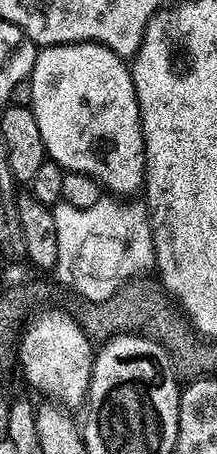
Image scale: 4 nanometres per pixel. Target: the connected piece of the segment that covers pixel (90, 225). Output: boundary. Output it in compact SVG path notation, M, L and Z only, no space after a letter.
M102 197L90 209L78 209L66 202L52 208L58 232L58 261L54 276L69 287L85 304L101 303L143 271L153 270L156 254L152 240L152 220L143 202L121 201L116 197Z

